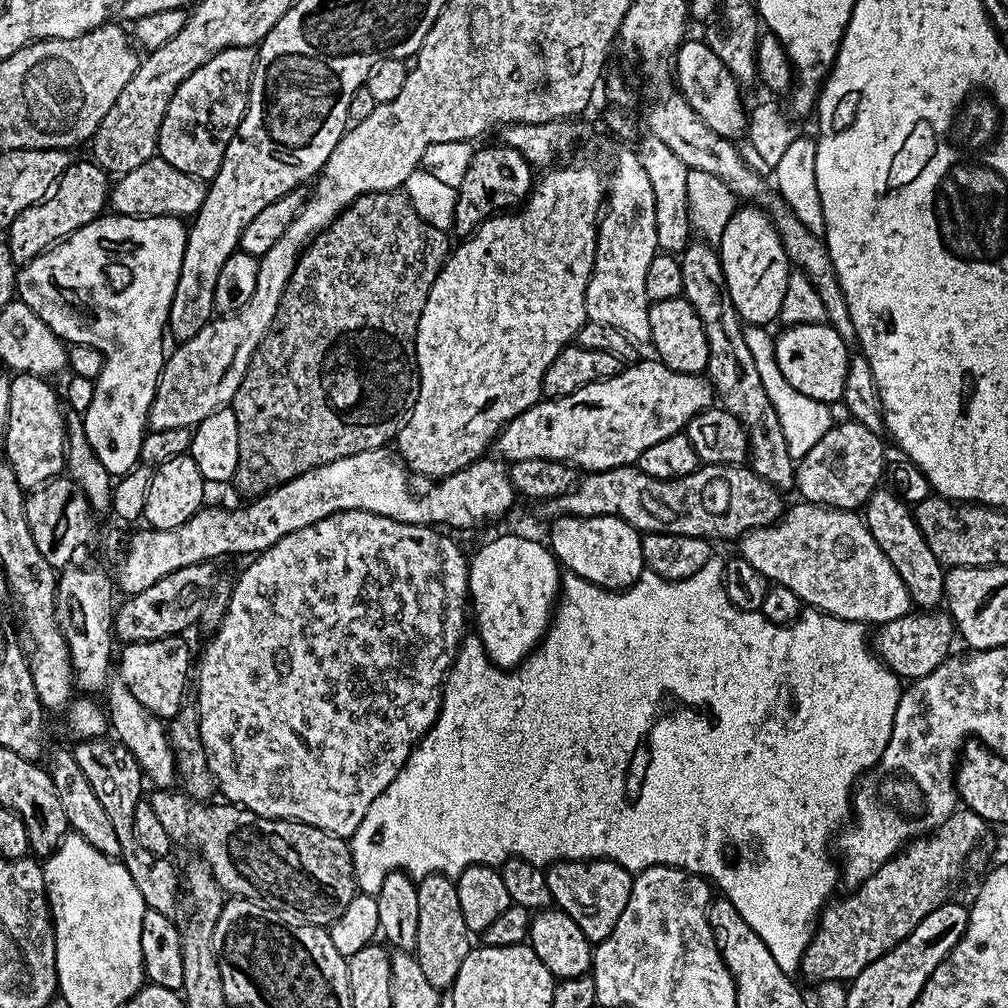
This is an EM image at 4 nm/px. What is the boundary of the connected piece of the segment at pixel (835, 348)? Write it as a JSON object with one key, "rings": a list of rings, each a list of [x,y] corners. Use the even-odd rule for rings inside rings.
{"rings":[[[793,324],[775,337],[776,361],[782,378],[794,386],[806,398],[814,398],[826,405],[842,401],[842,390],[846,386],[846,366],[850,355],[849,345],[834,330],[831,324]]]}

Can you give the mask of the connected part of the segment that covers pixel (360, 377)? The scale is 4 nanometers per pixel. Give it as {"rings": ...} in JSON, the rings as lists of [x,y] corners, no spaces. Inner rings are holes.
{"rings":[[[397,190],[371,192],[360,196],[324,231],[308,241],[306,247],[296,257],[294,274],[290,274],[286,282],[272,329],[264,335],[258,350],[252,355],[250,366],[242,378],[242,386],[238,386],[230,405],[234,418],[238,422],[238,466],[234,477],[234,485],[236,484],[238,491],[245,492],[248,498],[263,496],[268,489],[275,488],[277,484],[284,484],[304,472],[309,472],[311,468],[329,464],[343,456],[358,454],[362,450],[383,448],[400,431],[418,398],[420,389],[420,374],[416,371],[418,322],[422,318],[426,298],[440,276],[445,260],[448,259],[450,243],[448,244],[447,235],[449,236],[449,233],[445,229],[427,224],[418,214],[418,210],[414,210],[407,192]]]}

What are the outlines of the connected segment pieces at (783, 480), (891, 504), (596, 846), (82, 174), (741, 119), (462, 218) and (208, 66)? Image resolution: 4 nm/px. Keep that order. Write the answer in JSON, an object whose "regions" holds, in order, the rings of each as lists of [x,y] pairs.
{"regions":[[[[689,242],[678,259],[682,266],[682,286],[684,299],[694,306],[698,318],[702,318],[702,330],[706,330],[706,346],[708,347],[708,366],[706,379],[712,383],[715,399],[734,418],[738,418],[741,426],[748,431],[748,446],[750,449],[750,467],[763,480],[770,482],[781,490],[791,489],[796,482],[796,470],[790,450],[786,446],[786,438],[782,435],[782,422],[778,422],[778,414],[766,394],[766,386],[762,386],[762,378],[758,375],[758,366],[754,366],[754,357],[746,347],[744,324],[739,314],[734,310],[734,302],[728,293],[726,278],[722,270],[719,251],[707,242]]],[[[877,490],[864,504],[862,519],[868,525],[874,542],[878,542],[882,554],[890,558],[890,566],[898,570],[898,578],[902,578],[913,605],[920,610],[939,609],[945,603],[946,568],[938,558],[934,558],[934,550],[926,546],[926,538],[922,538],[922,530],[918,530],[918,522],[912,517],[912,508],[901,502],[892,492]]],[[[716,554],[712,555],[710,562],[706,562],[706,566],[702,566],[702,570],[698,570],[698,574],[690,574],[690,578],[667,580],[658,574],[645,570],[630,587],[623,590],[600,588],[596,584],[591,584],[589,580],[583,580],[580,576],[565,575],[562,580],[562,591],[554,609],[551,625],[548,631],[544,633],[542,643],[533,648],[532,653],[522,663],[516,665],[515,668],[511,670],[499,668],[497,664],[492,663],[488,659],[487,654],[484,652],[484,644],[480,641],[479,635],[465,635],[460,649],[456,652],[456,660],[452,663],[451,668],[448,669],[448,678],[444,681],[443,686],[444,697],[440,703],[440,713],[434,722],[434,726],[430,726],[427,734],[417,742],[415,748],[412,749],[410,758],[394,778],[394,782],[390,782],[390,786],[386,786],[386,790],[382,790],[382,794],[378,794],[378,798],[374,798],[374,802],[370,802],[370,810],[366,810],[366,818],[362,818],[358,830],[350,838],[357,889],[365,896],[376,897],[378,890],[382,886],[382,880],[386,878],[386,874],[397,870],[407,872],[413,878],[428,876],[431,872],[440,872],[444,876],[455,878],[460,875],[462,870],[470,867],[471,864],[500,866],[505,860],[512,857],[520,857],[526,862],[539,866],[555,864],[558,860],[616,860],[626,871],[633,874],[642,872],[646,868],[654,868],[658,864],[664,864],[668,868],[680,868],[684,872],[693,872],[695,876],[703,876],[711,881],[717,889],[720,887],[724,891],[721,892],[723,899],[731,902],[734,910],[738,910],[738,914],[742,914],[746,926],[750,926],[750,930],[754,930],[754,934],[758,934],[758,938],[762,938],[762,942],[766,942],[766,950],[770,950],[770,955],[773,956],[774,962],[778,962],[778,966],[782,966],[782,970],[786,973],[799,973],[802,954],[812,940],[814,925],[817,923],[818,915],[825,902],[833,895],[831,892],[832,887],[836,884],[836,880],[838,884],[838,868],[837,865],[836,868],[832,865],[832,860],[828,857],[828,844],[830,848],[834,840],[834,833],[837,831],[836,823],[839,820],[846,819],[847,816],[849,819],[850,801],[856,781],[869,768],[873,768],[876,765],[878,758],[882,758],[882,750],[886,750],[886,742],[890,742],[890,734],[894,726],[894,710],[898,710],[898,702],[900,701],[900,693],[902,691],[900,677],[895,676],[880,661],[875,651],[870,650],[870,640],[869,637],[868,640],[864,637],[864,632],[866,632],[866,628],[863,624],[856,624],[852,620],[843,620],[837,616],[828,616],[825,612],[815,610],[805,611],[800,619],[792,624],[775,624],[770,622],[760,611],[747,612],[746,610],[738,610],[738,606],[734,606],[734,602],[730,602],[730,598],[726,598],[726,590],[724,589],[724,560]]],[[[77,159],[64,171],[55,188],[34,206],[26,206],[18,218],[6,229],[6,243],[10,246],[10,258],[18,266],[30,263],[43,252],[59,244],[70,234],[92,220],[100,219],[110,200],[110,176],[91,159]]],[[[685,39],[674,57],[674,84],[681,96],[698,115],[719,136],[735,141],[736,136],[745,135],[748,119],[744,100],[740,97],[741,85],[734,78],[734,74],[722,62],[719,54],[703,39]]],[[[496,142],[489,148],[477,147],[470,158],[469,169],[466,170],[466,176],[461,182],[460,188],[456,189],[456,205],[454,206],[454,218],[450,225],[451,231],[457,232],[457,237],[463,238],[472,235],[473,230],[479,226],[483,220],[489,220],[490,217],[497,215],[501,210],[516,210],[528,199],[528,194],[532,190],[534,183],[533,165],[528,163],[528,159],[518,150],[506,146],[503,142]]],[[[227,48],[198,66],[186,82],[174,90],[170,106],[158,130],[156,151],[174,170],[190,174],[195,180],[211,182],[226,158],[226,146],[234,138],[248,109],[248,95],[256,65],[256,48]]]]}

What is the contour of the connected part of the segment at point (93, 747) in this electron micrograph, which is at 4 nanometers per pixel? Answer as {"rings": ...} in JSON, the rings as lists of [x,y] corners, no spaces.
{"rings":[[[115,738],[80,740],[77,745],[74,751],[78,766],[82,766],[86,782],[90,782],[102,810],[106,810],[114,825],[120,847],[119,859],[126,866],[130,878],[134,878],[134,886],[138,886],[138,894],[142,894],[145,909],[171,913],[172,907],[178,904],[178,868],[171,864],[171,859],[150,854],[150,850],[145,850],[138,838],[134,838],[134,806],[138,806],[143,793],[140,791],[146,785],[146,777],[140,771],[134,754],[130,754],[130,750],[126,750],[126,746]]]}

